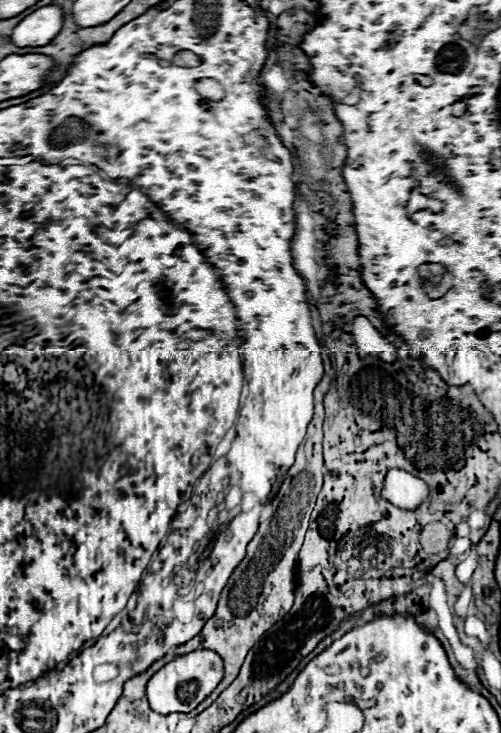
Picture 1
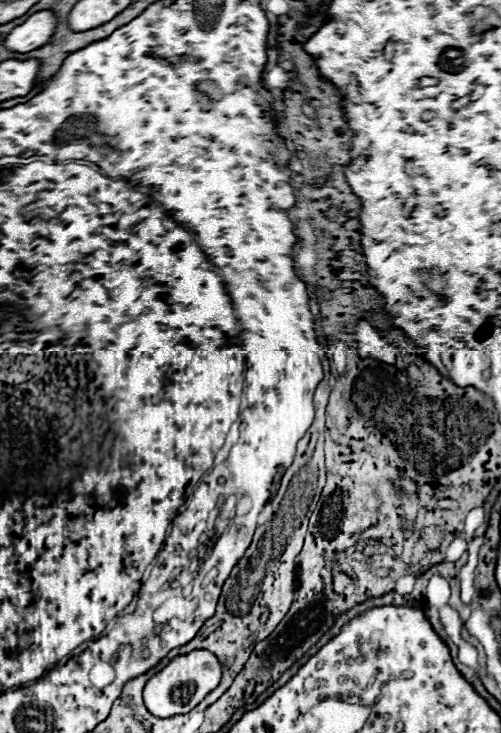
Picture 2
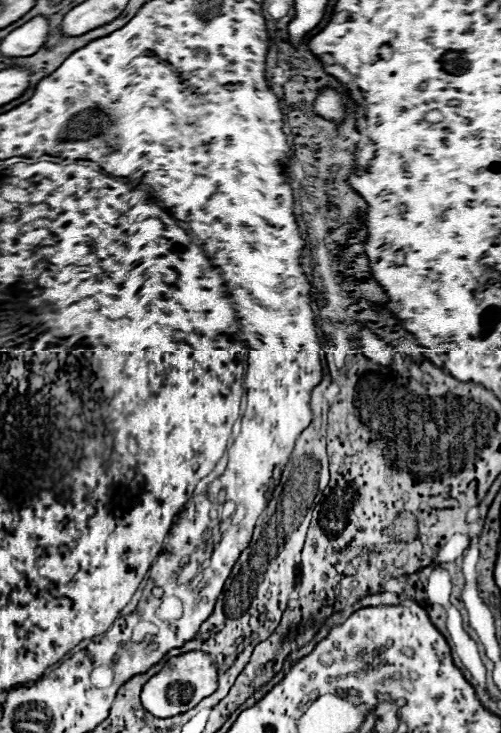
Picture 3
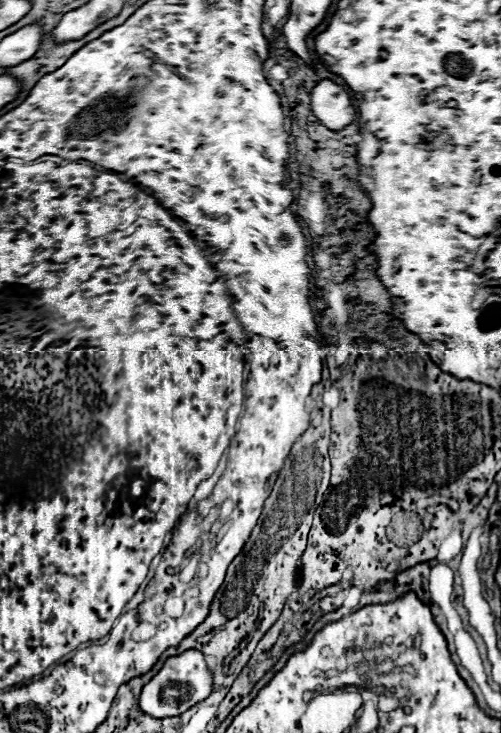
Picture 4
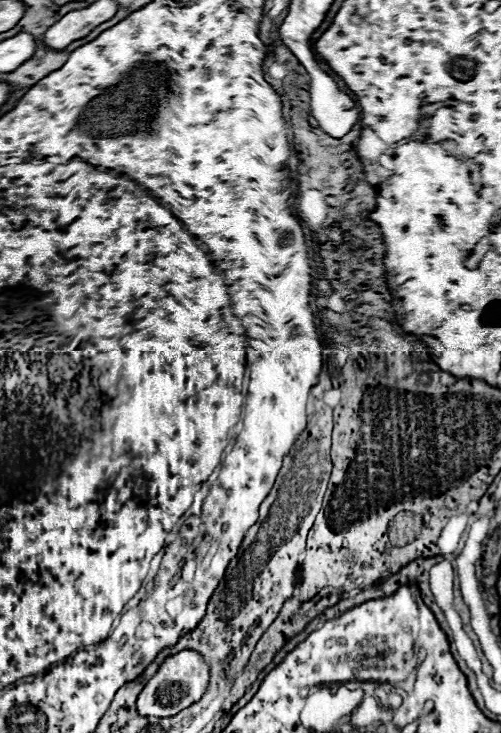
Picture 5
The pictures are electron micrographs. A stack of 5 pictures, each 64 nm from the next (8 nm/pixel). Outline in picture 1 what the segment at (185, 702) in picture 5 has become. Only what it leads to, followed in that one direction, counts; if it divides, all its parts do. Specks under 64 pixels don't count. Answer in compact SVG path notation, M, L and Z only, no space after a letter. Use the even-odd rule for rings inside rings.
M194 650L184 656L178 656L176 660L168 662L164 668L160 668L146 686L146 696L150 702L150 708L160 714L172 714L172 712L190 712L194 710L224 678L224 662L222 658L212 650Z

